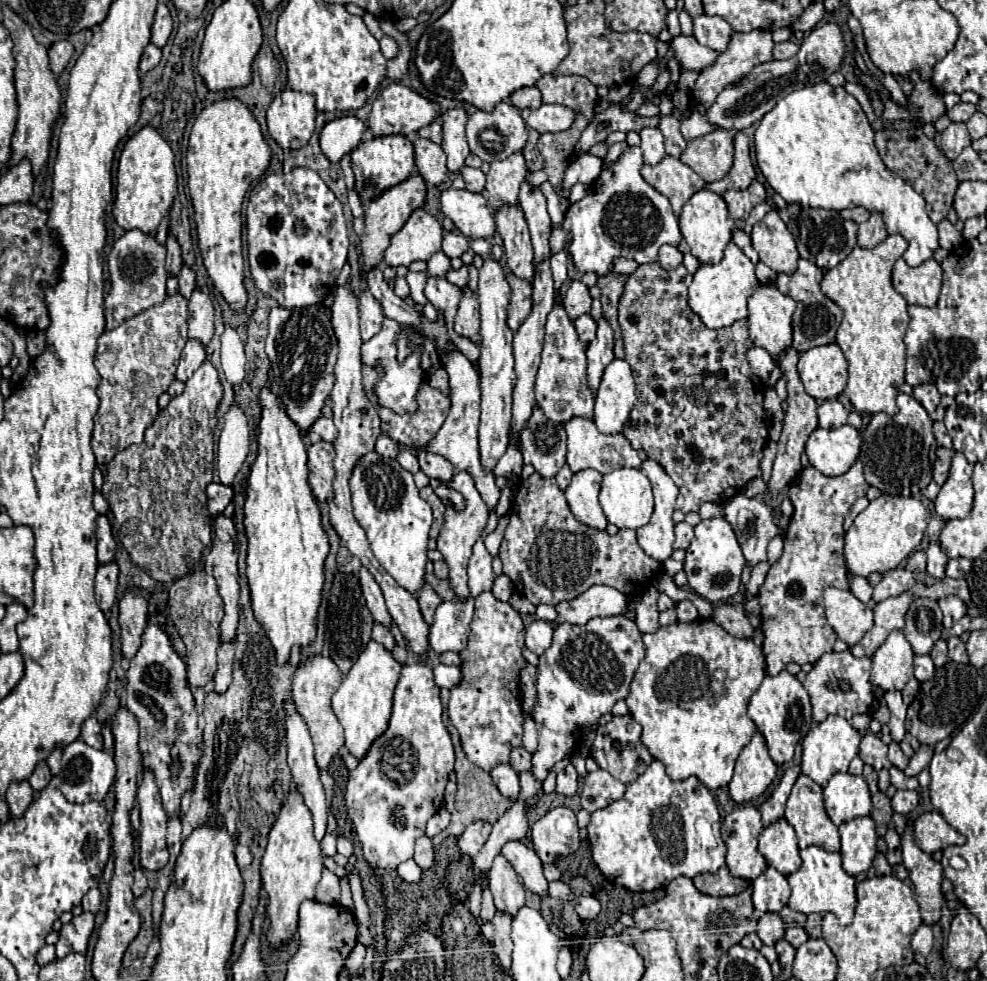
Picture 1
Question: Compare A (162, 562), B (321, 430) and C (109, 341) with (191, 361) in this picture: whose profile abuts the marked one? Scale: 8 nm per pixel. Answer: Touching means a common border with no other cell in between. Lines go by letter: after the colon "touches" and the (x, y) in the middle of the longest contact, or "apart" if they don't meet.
A: touches (194, 372)
B: apart
C: touches (179, 359)

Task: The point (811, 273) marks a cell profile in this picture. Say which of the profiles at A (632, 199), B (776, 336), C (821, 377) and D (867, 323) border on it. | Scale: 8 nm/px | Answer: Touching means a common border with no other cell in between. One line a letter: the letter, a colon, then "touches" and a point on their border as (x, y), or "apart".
A: apart
B: touches (794, 311)
C: touches (816, 346)
D: touches (835, 303)

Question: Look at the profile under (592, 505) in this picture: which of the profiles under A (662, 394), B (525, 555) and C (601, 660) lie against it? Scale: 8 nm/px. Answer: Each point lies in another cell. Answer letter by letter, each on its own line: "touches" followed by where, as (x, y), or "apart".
A: apart
B: touches (577, 518)
C: apart

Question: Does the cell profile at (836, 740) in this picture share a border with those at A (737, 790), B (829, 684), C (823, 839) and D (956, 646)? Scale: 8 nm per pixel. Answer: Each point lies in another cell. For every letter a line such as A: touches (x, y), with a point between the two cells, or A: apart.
A: apart
B: touches (833, 714)
C: touches (812, 780)
D: apart

